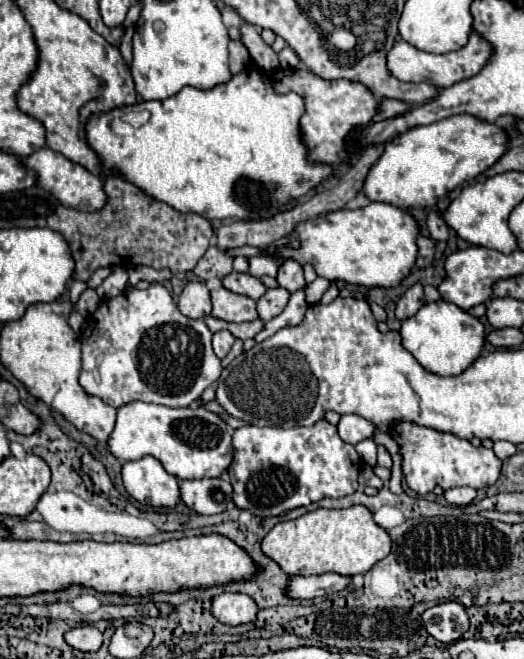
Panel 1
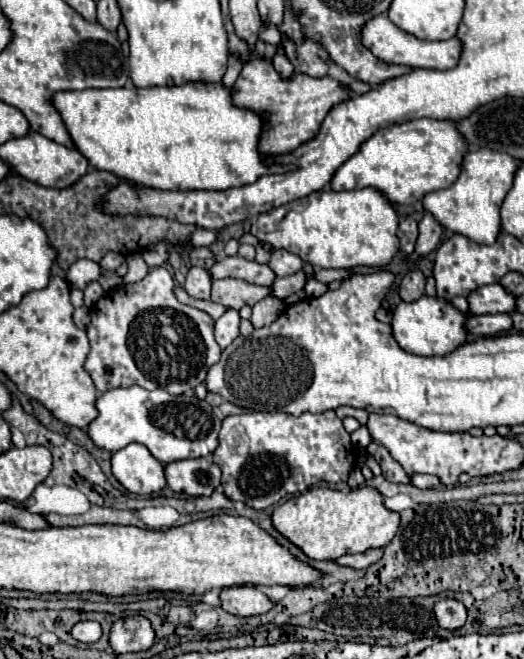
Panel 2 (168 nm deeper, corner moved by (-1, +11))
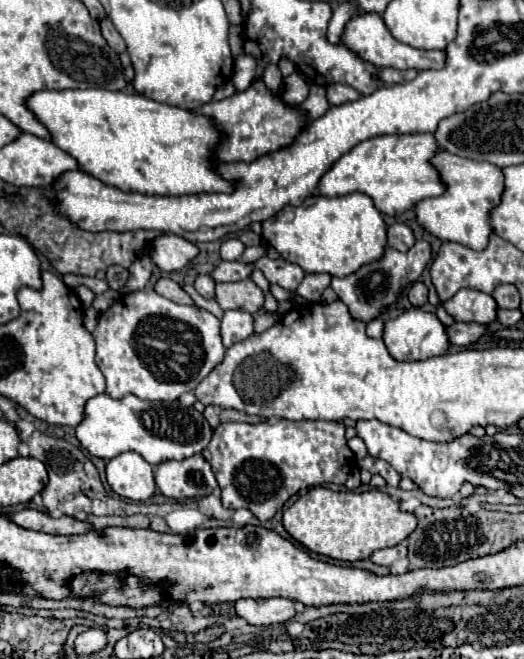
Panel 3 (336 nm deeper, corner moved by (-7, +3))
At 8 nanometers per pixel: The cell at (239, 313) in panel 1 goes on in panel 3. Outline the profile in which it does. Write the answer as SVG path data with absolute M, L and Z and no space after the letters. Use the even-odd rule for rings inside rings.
M248 278L230 284L216 284L216 300L222 310L246 310L258 312L264 304L262 290Z

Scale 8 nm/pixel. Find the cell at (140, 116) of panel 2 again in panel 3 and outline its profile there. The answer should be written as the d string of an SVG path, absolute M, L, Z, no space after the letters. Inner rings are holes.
M104 88L40 90L28 96L26 106L48 128L52 142L104 184L150 196L232 192L232 184L214 172L216 162L210 162L220 132L206 116Z

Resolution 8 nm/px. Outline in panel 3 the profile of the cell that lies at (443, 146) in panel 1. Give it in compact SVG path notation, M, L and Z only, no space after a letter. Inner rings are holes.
M400 134L400 136L376 136L360 142L356 148L340 156L336 164L320 178L318 192L322 196L344 196L362 192L372 198L374 206L388 216L410 210L416 202L440 196L444 184L430 158L438 152L432 134Z

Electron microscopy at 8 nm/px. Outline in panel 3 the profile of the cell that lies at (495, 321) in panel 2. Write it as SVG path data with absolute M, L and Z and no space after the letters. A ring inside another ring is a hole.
M456 322L456 324L452 324L452 326L446 326L446 332L448 332L450 344L470 346L470 344L474 344L482 334L486 334L486 328L484 328L482 324Z

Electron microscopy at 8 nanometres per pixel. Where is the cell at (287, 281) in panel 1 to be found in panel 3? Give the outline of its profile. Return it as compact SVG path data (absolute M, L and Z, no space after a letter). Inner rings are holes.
M258 258L256 262L252 262L250 266L258 268L270 284L278 284L282 288L286 288L288 292L296 294L296 288L300 284L300 280L304 278L304 270L298 266L298 264L292 264L292 262L286 262L282 258L278 260L272 260L272 258Z

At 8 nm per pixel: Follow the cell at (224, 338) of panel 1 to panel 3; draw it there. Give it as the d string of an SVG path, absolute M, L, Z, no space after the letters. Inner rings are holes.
M226 310L222 316L222 342L226 348L254 332L254 318L244 310Z

